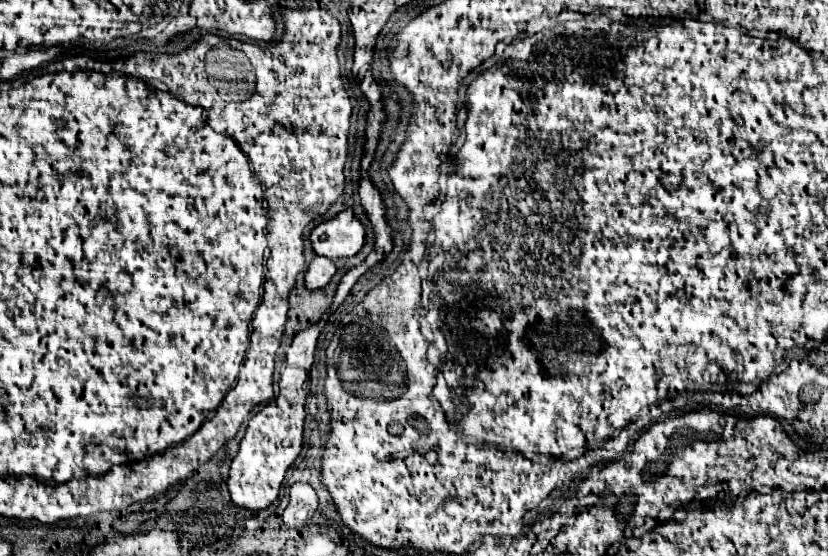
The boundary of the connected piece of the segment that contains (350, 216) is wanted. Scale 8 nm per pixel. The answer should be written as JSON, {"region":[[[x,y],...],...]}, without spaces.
{"region":[[[348,208],[336,218],[316,226],[310,234],[310,240],[318,256],[326,256],[330,260],[350,258],[362,250],[366,240],[366,228]]]}

